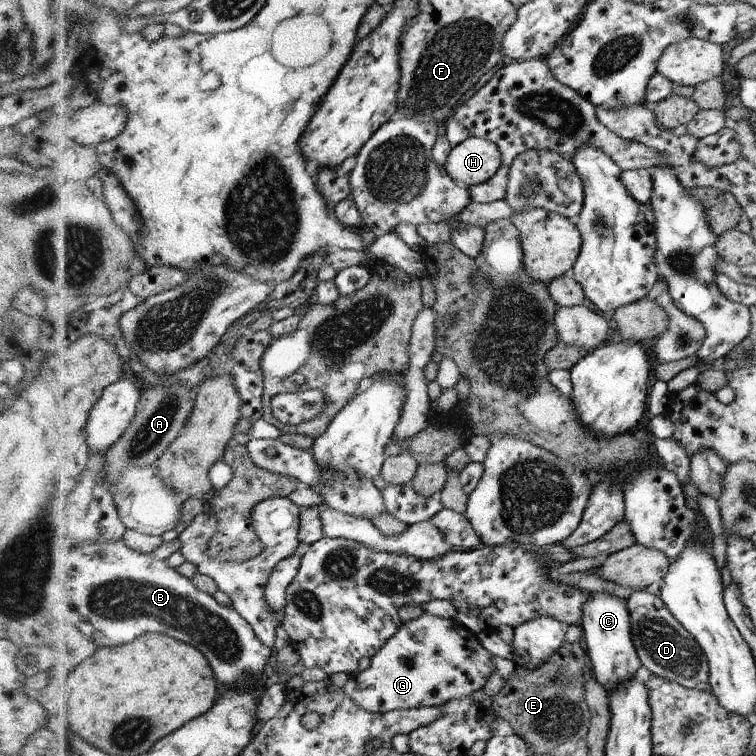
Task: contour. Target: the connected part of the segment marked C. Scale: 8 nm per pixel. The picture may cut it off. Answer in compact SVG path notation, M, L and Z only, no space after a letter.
M596 592L588 595L582 610L581 628L583 645L591 661L592 674L606 690L623 685L636 677L636 671L642 665L631 634L631 612L627 600L609 595L608 592Z

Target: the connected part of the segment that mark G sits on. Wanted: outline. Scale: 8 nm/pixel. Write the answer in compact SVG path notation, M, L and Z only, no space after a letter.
M425 613L406 622L371 660L370 667L350 676L343 690L357 706L372 713L440 707L454 698L484 690L496 678L496 654L480 643L464 622Z

